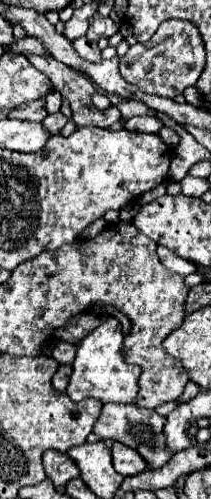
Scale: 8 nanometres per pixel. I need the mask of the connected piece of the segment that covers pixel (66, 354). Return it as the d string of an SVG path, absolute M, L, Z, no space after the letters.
M57 341L55 349L53 349L53 359L61 365L71 365L73 359L75 359L75 351L77 347L73 343L67 343L67 341Z

